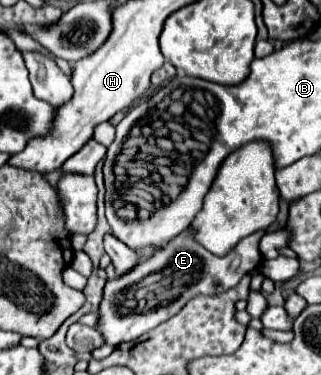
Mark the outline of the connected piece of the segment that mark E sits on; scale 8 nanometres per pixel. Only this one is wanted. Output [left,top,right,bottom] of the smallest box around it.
[99,228,265,346]

